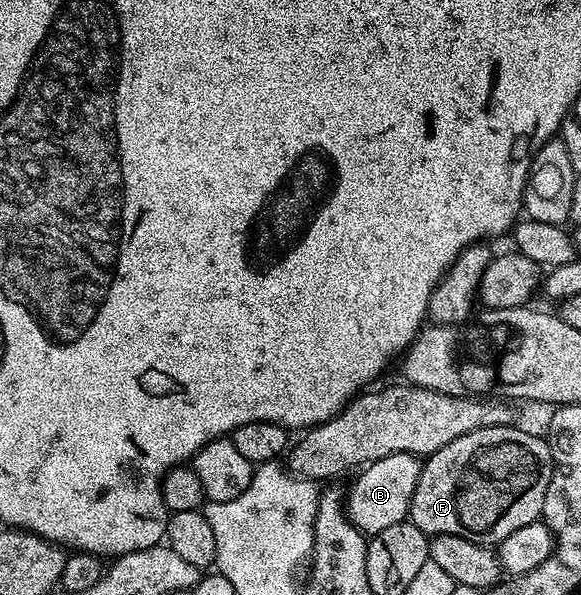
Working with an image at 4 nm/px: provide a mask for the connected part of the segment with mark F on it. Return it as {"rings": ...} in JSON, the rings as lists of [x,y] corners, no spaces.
{"rings":[[[518,425],[485,427],[464,433],[464,437],[448,441],[444,449],[432,453],[423,462],[420,481],[416,481],[416,493],[412,493],[409,522],[417,525],[428,537],[455,535],[487,545],[503,543],[508,533],[516,533],[516,529],[524,529],[524,525],[542,519],[542,506],[553,472],[550,443],[537,439],[530,431],[521,431]]]}

